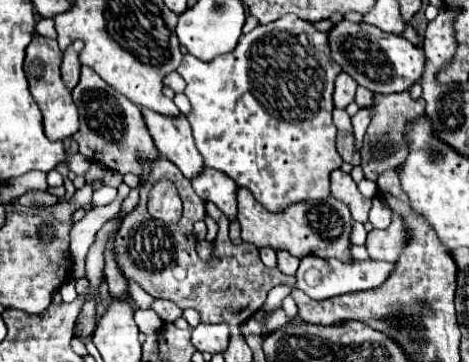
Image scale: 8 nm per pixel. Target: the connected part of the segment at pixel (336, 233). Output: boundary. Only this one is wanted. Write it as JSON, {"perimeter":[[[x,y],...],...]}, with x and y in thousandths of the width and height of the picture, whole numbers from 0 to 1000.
{"perimeter":[[[507,522],[507,610],[516,627],[516,660],[542,671],[546,682],[576,677],[588,693],[610,688],[631,710],[644,710],[652,699],[674,699],[682,710],[721,710],[729,721],[746,721],[742,699],[742,649],[751,633],[751,599],[738,566],[729,566],[712,544],[695,544],[682,555],[635,555],[614,566],[610,577],[580,588],[567,583],[550,555],[542,555],[537,533],[529,522]]]}

